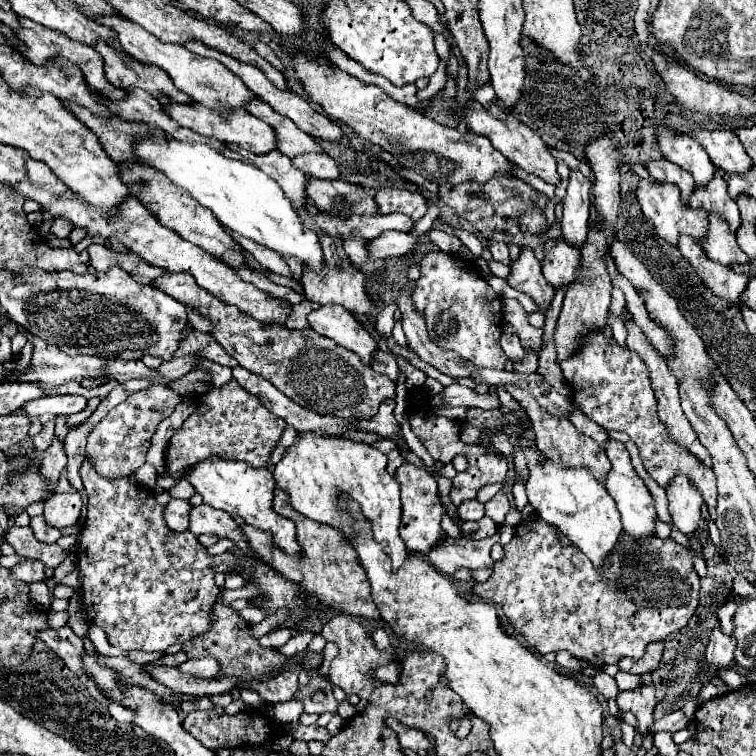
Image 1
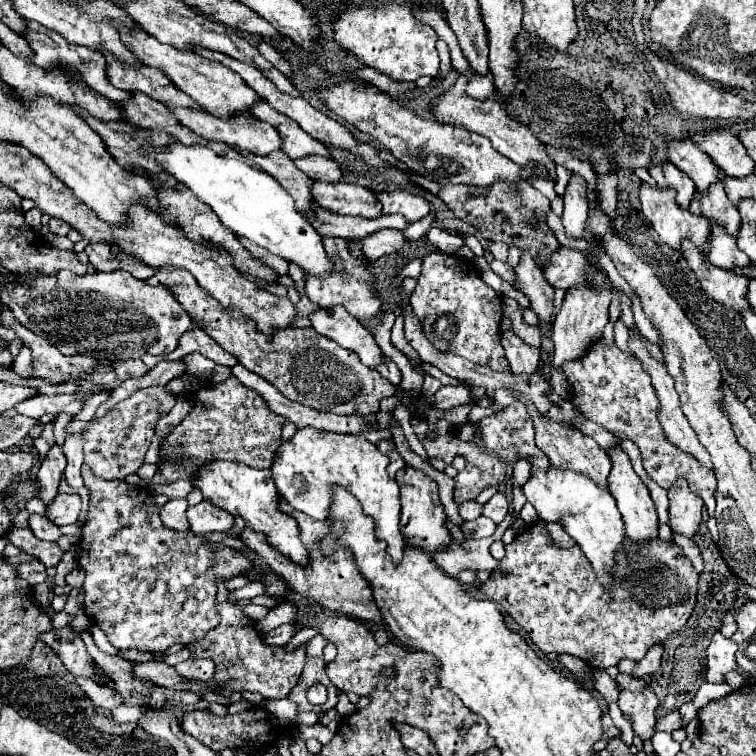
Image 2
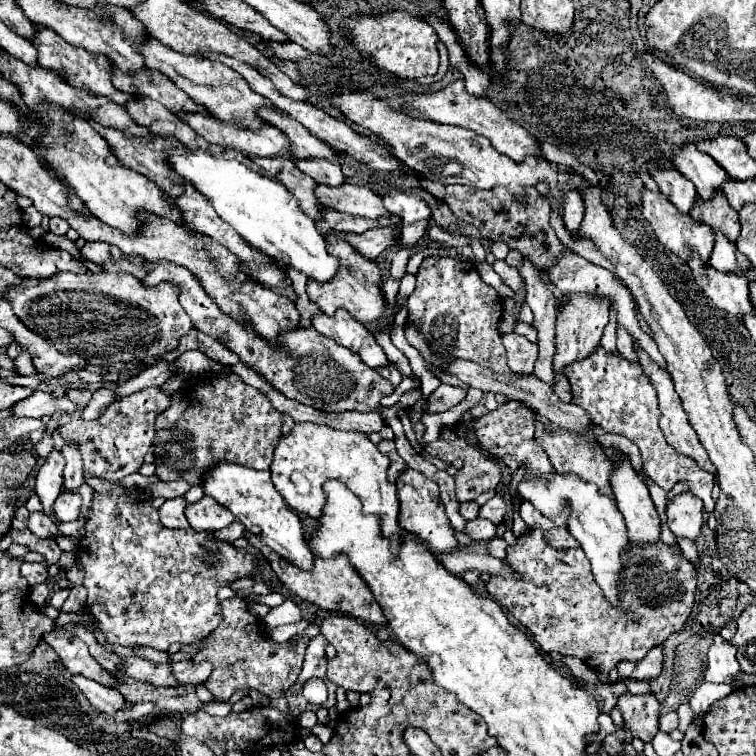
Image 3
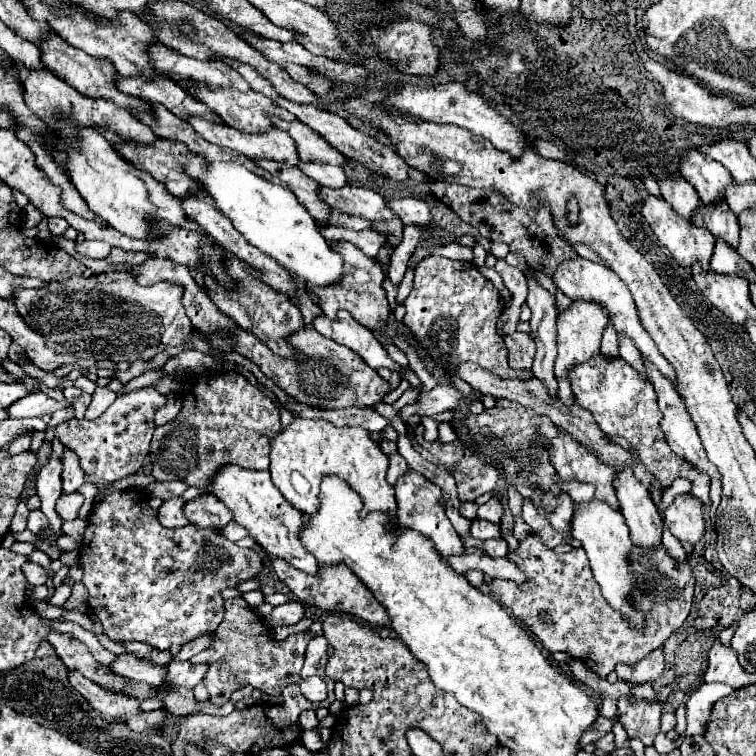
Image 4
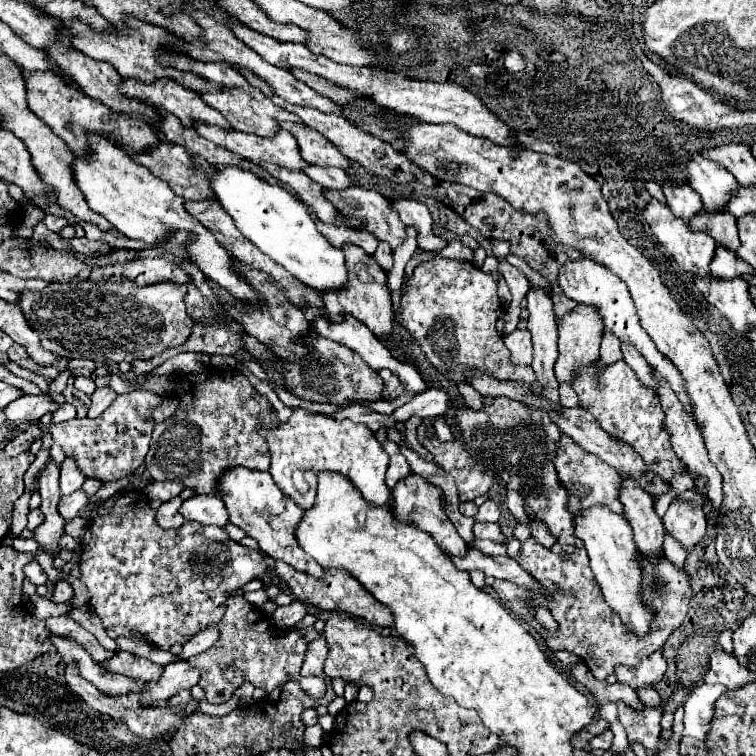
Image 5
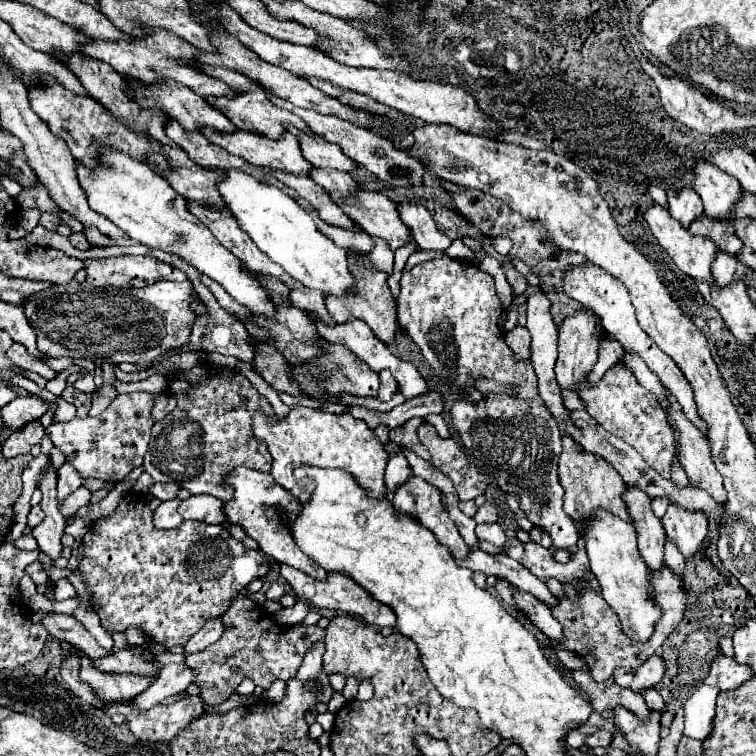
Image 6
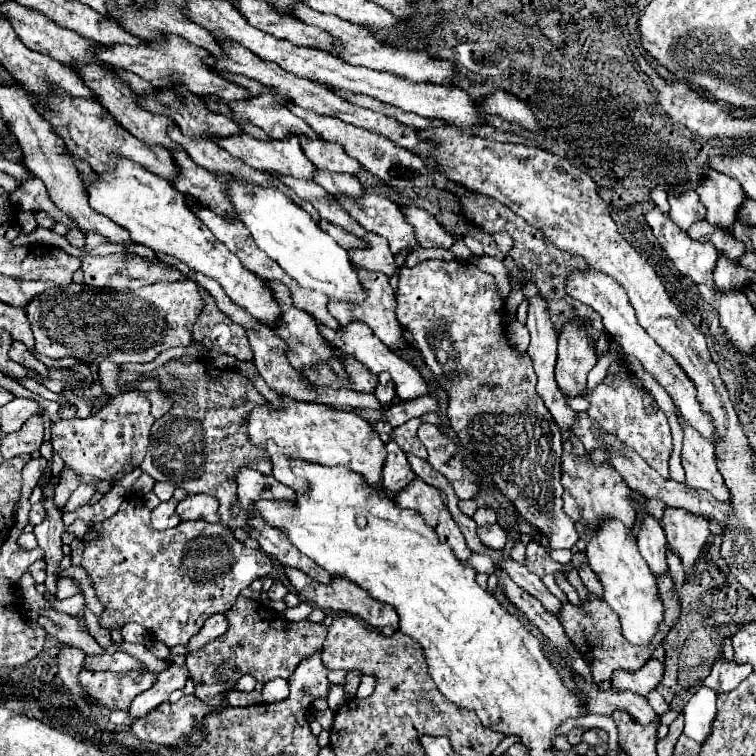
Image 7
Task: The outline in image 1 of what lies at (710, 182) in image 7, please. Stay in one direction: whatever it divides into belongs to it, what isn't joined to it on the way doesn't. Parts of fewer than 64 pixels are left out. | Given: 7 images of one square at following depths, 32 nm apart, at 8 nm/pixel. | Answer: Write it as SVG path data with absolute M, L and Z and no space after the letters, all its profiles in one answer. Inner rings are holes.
M660 128L656 134L664 158L690 172L698 188L704 188L704 184L712 180L716 166L708 160L708 154L694 138L686 134L674 134L670 128Z

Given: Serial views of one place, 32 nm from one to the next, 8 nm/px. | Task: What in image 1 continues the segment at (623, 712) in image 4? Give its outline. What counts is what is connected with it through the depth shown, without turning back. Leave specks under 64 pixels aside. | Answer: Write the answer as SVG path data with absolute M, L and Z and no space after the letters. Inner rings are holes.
M646 682L640 688L630 690L630 692L620 692L616 702L622 712L632 712L636 716L636 730L640 732L640 736L652 734L652 730L650 730L654 724L652 712L658 702L654 696L652 682Z

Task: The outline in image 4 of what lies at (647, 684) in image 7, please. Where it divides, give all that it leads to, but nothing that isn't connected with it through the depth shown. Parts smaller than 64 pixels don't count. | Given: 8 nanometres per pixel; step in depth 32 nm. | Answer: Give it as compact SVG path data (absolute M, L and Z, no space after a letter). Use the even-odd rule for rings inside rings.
M654 650L652 654L648 654L644 660L640 660L636 666L626 666L626 664L618 664L616 666L616 674L620 680L628 682L628 684L646 684L646 682L656 682L662 672L666 668L662 650Z

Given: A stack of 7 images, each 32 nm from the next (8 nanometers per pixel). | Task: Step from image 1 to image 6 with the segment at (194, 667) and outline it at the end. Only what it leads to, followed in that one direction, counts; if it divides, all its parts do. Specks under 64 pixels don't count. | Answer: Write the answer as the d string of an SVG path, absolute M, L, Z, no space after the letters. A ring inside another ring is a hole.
M184 662L168 664L160 670L158 678L150 684L150 688L134 698L132 708L138 712L144 712L144 710L164 702L168 696L172 696L176 692L184 692L190 682L194 682L194 674Z

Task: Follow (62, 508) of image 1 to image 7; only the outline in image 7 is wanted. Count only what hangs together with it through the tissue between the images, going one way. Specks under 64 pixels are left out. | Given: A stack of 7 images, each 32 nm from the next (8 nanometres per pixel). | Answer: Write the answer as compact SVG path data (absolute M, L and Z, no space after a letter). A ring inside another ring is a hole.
M80 484L80 486L72 492L72 496L70 496L68 504L64 506L64 510L68 510L68 512L78 510L80 506L88 504L88 502L90 502L90 498L92 498L94 494L96 494L96 488L94 488L94 486L90 486L90 484Z

